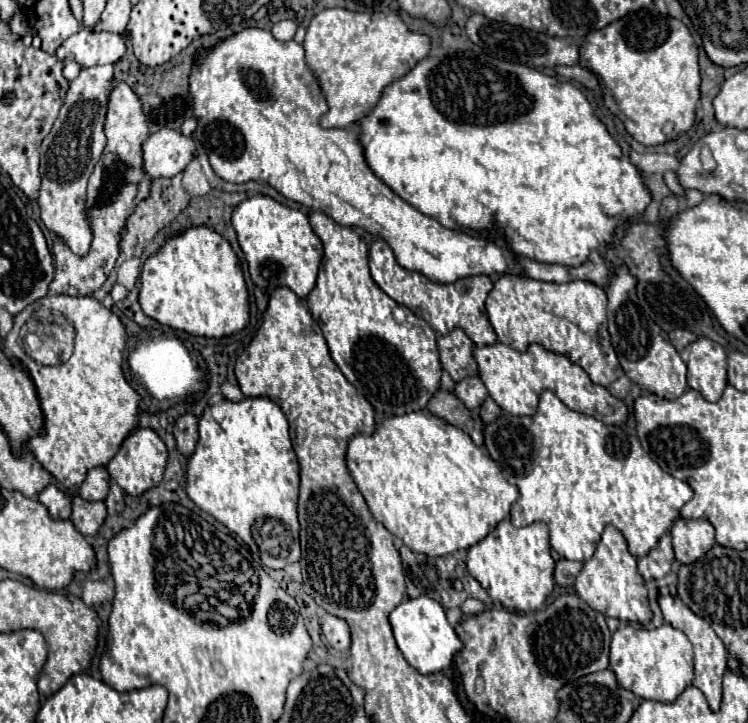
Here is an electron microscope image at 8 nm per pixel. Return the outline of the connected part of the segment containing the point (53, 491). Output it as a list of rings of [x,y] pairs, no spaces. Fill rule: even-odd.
[[[48,485],[38,499],[48,509],[52,519],[70,519],[70,497],[60,487]]]

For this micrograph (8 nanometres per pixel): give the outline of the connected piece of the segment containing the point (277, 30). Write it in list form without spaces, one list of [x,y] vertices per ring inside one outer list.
[[[278,21],[274,27],[272,27],[272,35],[280,41],[290,41],[294,39],[294,33],[296,33],[296,23],[294,21]]]

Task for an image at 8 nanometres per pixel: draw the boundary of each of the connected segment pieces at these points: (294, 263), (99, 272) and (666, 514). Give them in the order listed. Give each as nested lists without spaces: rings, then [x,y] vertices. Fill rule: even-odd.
[[[252,195],[234,207],[232,225],[248,261],[250,277],[258,287],[290,287],[300,299],[312,291],[324,251],[322,241],[316,237],[302,211],[280,205],[268,195]]]
[[[114,81],[114,91],[110,93],[110,105],[106,113],[106,147],[96,163],[90,181],[88,181],[88,195],[86,195],[86,215],[90,223],[90,231],[94,235],[88,255],[78,257],[70,251],[64,239],[56,237],[52,245],[56,275],[50,283],[50,291],[64,293],[64,295],[90,295],[96,291],[112,271],[118,255],[120,255],[120,241],[124,235],[126,219],[138,207],[140,201],[148,199],[150,195],[150,175],[144,171],[144,157],[142,157],[142,143],[150,135],[148,119],[144,115],[142,103],[138,95],[126,85]]]
[[[552,391],[540,395],[534,415],[502,413],[494,423],[486,423],[484,447],[506,481],[516,485],[520,491],[516,501],[518,509],[510,511],[512,525],[524,527],[534,521],[546,523],[552,549],[558,551],[560,557],[572,561],[586,561],[592,557],[606,523],[616,525],[628,541],[628,549],[634,557],[644,557],[678,519],[680,507],[694,495],[686,482],[664,473],[660,465],[650,459],[634,433],[626,433],[622,427],[604,425],[596,417],[568,409]],[[544,449],[548,449],[548,455],[542,453]]]

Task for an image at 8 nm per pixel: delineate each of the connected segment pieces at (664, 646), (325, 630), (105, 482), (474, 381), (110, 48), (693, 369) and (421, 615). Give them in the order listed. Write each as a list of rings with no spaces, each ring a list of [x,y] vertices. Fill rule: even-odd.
[[[668,623],[656,629],[618,627],[610,643],[610,669],[616,673],[618,683],[636,697],[672,703],[692,683],[692,643]]]
[[[334,615],[322,617],[322,635],[336,651],[348,651],[350,647],[350,629],[344,619]]]
[[[94,467],[88,471],[84,483],[78,489],[78,495],[86,501],[104,501],[110,487],[110,475],[104,467]]]
[[[470,375],[470,377],[462,379],[462,381],[458,381],[454,393],[458,395],[458,399],[460,399],[468,409],[480,407],[482,401],[484,401],[486,395],[488,395],[488,391],[486,391],[486,387],[484,387],[484,383],[482,383],[482,379],[480,379],[478,375]]]
[[[80,29],[76,35],[68,37],[58,49],[56,59],[66,61],[72,59],[80,67],[94,67],[116,63],[126,53],[126,35],[96,31],[96,29]]]
[[[698,337],[680,353],[680,357],[688,367],[688,385],[702,393],[704,399],[718,401],[728,385],[724,347],[708,337]]]
[[[420,595],[416,599],[404,599],[396,609],[392,609],[388,619],[404,659],[424,675],[446,669],[452,663],[456,651],[462,649],[462,641],[454,633],[452,625],[446,621],[442,605],[426,595]]]

